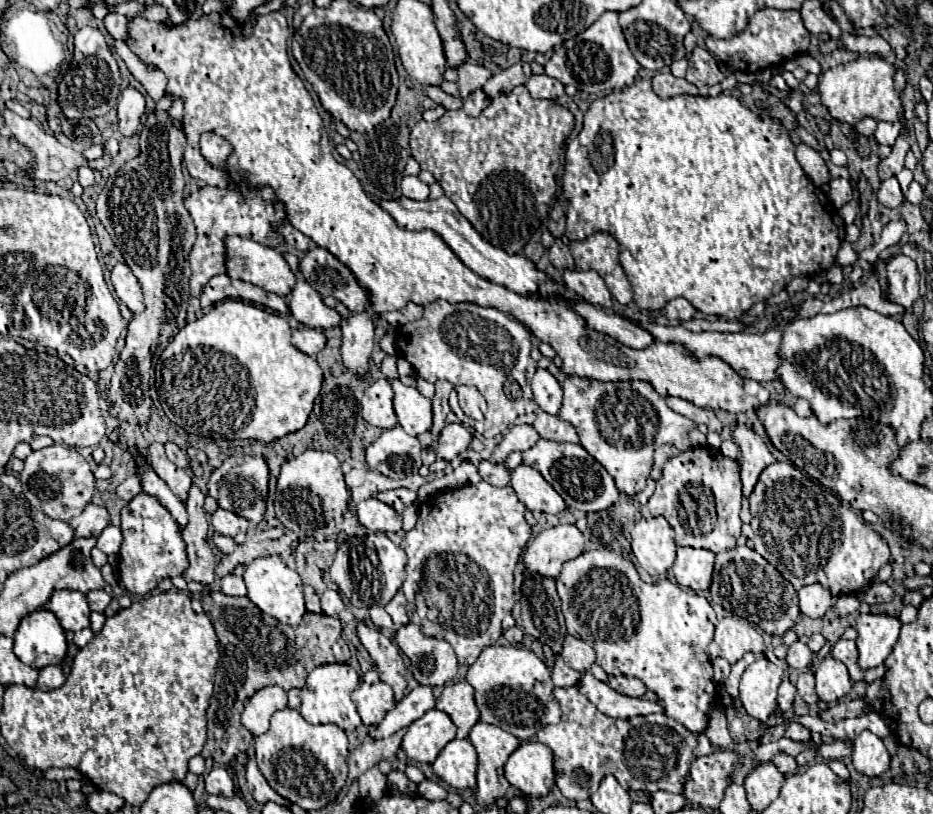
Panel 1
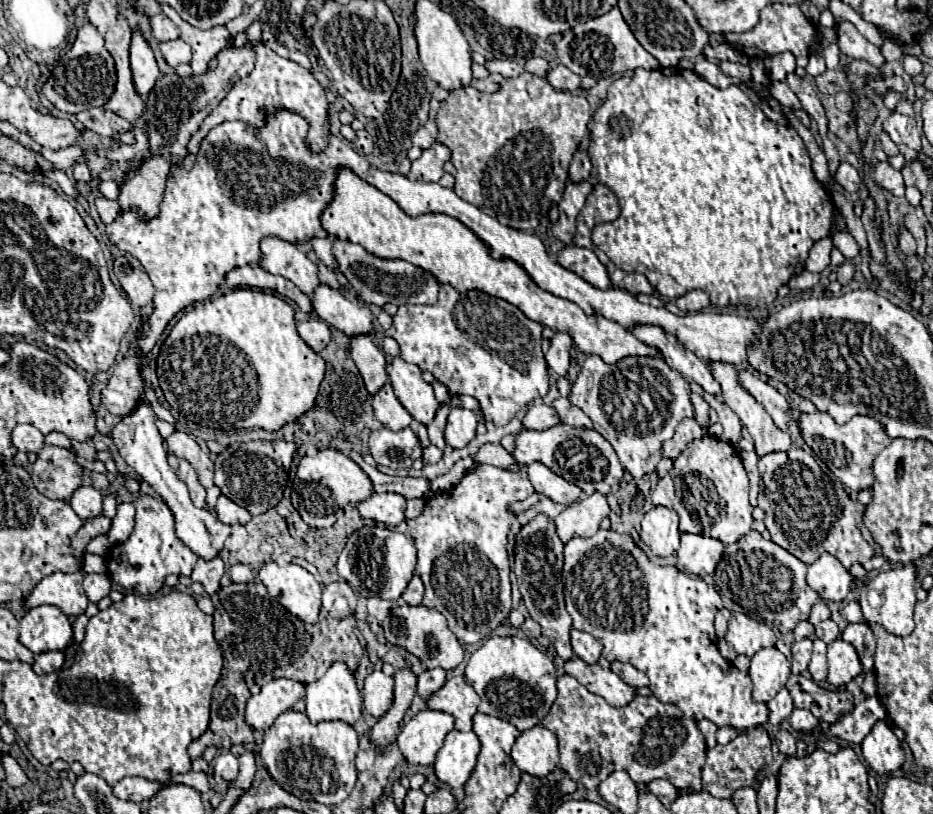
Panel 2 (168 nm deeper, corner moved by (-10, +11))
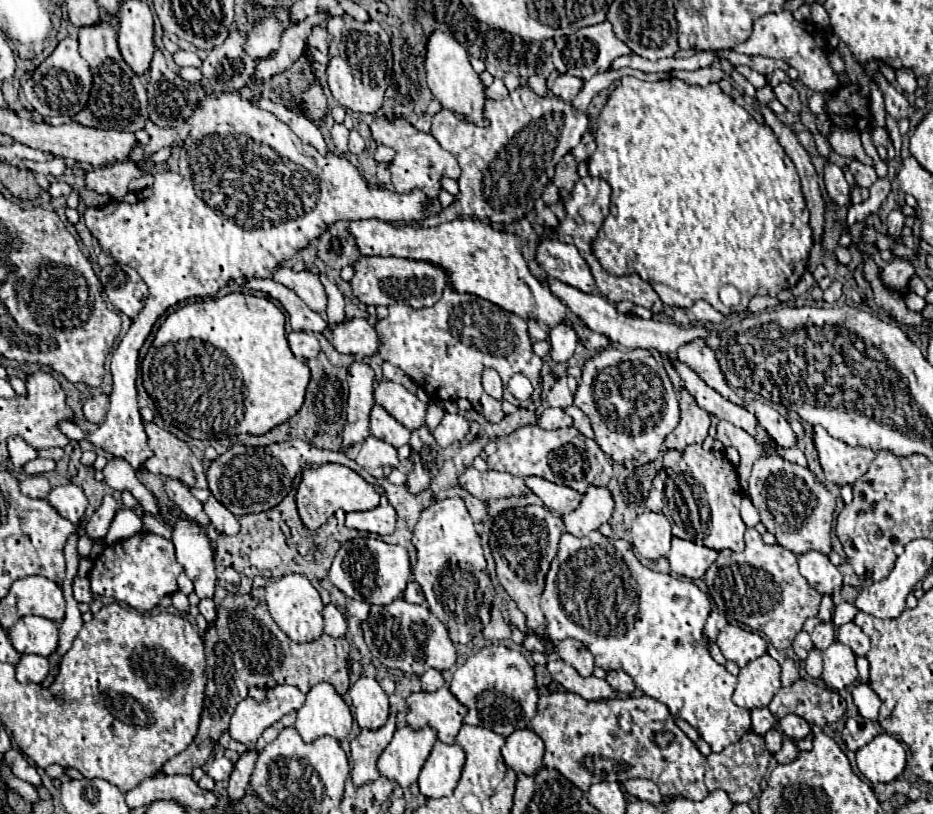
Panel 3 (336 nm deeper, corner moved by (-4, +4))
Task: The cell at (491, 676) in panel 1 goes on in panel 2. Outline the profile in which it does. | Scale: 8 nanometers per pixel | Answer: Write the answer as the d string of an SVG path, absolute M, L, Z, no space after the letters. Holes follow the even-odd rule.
M488 638L476 652L472 652L466 670L466 684L470 684L480 696L478 712L496 716L514 724L520 732L530 730L540 724L540 720L550 712L550 706L556 700L556 670L552 660L534 648L528 638Z

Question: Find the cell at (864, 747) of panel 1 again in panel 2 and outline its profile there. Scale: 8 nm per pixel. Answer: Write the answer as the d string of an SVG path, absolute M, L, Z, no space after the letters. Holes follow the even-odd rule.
M876 722L872 732L862 742L862 754L868 766L878 774L892 774L906 762L902 742L886 722Z

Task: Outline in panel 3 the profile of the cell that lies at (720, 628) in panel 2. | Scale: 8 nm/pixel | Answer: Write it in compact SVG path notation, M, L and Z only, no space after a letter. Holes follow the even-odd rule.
M711 611L704 625L704 634L710 643L716 642L720 631L726 626L727 620L724 612Z

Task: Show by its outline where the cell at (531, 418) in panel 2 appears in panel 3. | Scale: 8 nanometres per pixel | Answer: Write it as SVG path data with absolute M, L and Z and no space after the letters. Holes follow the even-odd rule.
M544 409L538 415L538 427L552 431L552 429L560 429L560 427L570 427L570 417L562 411L562 409Z

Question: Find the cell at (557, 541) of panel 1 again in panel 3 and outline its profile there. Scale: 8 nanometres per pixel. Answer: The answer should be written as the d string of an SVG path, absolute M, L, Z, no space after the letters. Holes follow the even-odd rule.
M590 487L582 495L582 503L568 515L562 515L564 533L574 537L586 537L590 531L596 531L602 523L606 523L612 515L614 501L608 489Z

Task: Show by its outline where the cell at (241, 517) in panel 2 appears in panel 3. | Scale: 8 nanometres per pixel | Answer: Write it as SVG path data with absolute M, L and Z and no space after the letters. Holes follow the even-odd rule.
M210 497L204 503L204 511L210 517L210 523L216 527L216 531L220 531L224 535L236 535L238 533L238 529L240 529L238 519L222 503L218 503L214 497Z

